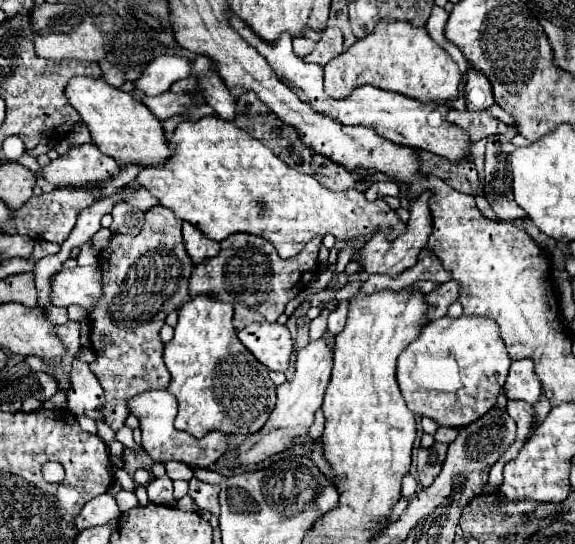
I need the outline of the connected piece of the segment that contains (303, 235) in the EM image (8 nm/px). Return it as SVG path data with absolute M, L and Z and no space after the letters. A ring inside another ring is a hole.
M206 116L194 124L180 122L170 148L174 150L174 156L164 166L140 170L138 182L142 182L142 186L152 192L162 206L176 212L174 216L190 222L210 240L222 242L230 234L238 232L256 234L266 238L276 248L280 258L292 258L306 246L306 242L316 236L332 234L338 238L338 242L352 242L376 232L386 232L394 238L406 230L406 224L384 200L368 202L358 190L328 190L326 186L318 184L314 176L300 174L294 168L282 164L282 160L278 160L264 144L258 144L258 140L246 136L246 132L234 128L232 122L226 122L222 118Z

